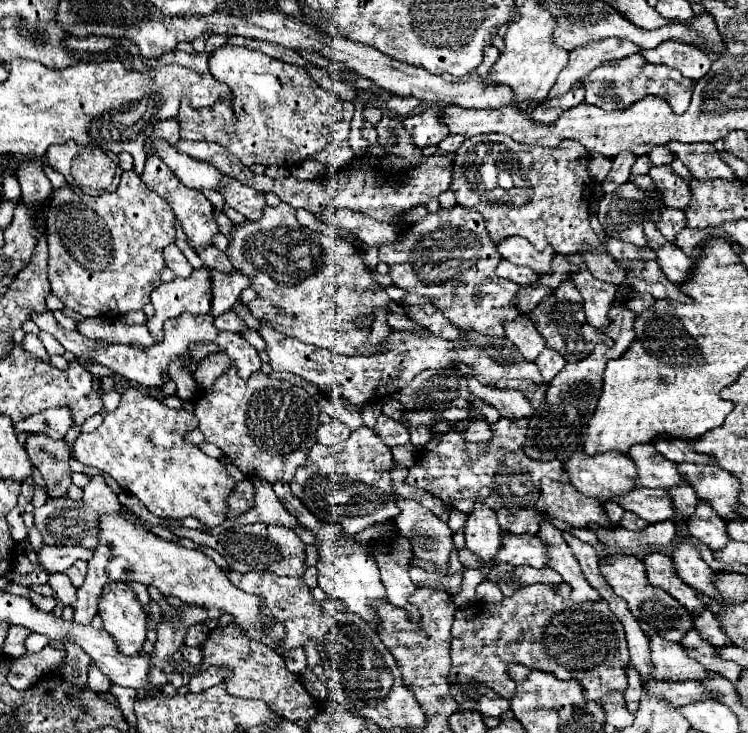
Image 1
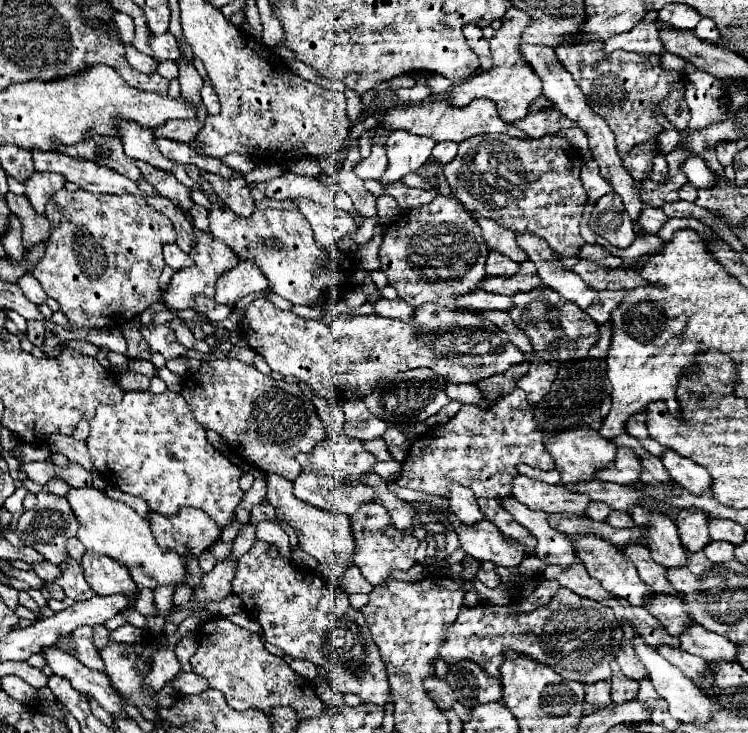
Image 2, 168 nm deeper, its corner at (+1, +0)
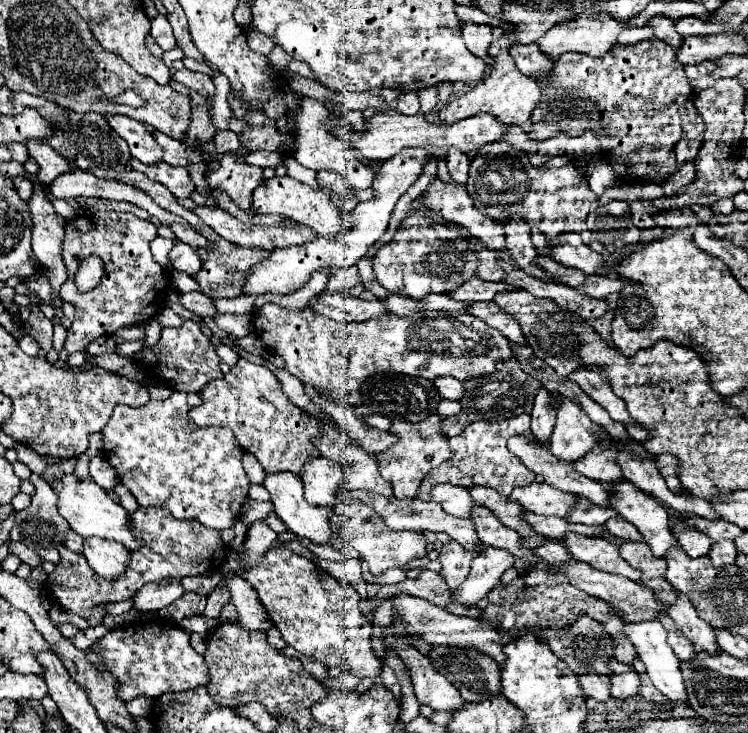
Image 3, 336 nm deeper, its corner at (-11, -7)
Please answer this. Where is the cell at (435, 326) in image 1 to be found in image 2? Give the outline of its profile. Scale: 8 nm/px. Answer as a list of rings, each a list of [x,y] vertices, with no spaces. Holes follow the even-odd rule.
[[[378,298],[374,302],[374,314],[384,316],[384,318],[398,318],[398,320],[410,320],[412,318],[412,306],[404,304],[404,300],[384,300]]]

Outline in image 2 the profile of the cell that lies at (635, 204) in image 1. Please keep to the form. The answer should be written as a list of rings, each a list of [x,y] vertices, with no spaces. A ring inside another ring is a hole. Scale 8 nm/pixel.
[[[616,192],[602,196],[590,214],[588,226],[612,246],[628,248],[634,242],[634,230],[630,228],[630,216]]]

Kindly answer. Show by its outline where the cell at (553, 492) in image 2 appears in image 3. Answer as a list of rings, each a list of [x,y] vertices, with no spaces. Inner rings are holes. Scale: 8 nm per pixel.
[[[530,483],[526,487],[514,487],[508,499],[516,499],[526,511],[538,515],[556,515],[566,519],[576,505],[576,495],[562,493],[546,483]]]

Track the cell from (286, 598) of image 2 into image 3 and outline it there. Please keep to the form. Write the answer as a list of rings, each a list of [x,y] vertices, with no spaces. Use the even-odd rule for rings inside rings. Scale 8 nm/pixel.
[[[288,547],[270,549],[260,565],[250,569],[244,579],[256,589],[260,603],[268,611],[274,627],[282,633],[286,645],[294,647],[298,653],[312,657],[314,661],[322,663],[324,667],[338,665],[342,671],[354,673],[360,681],[366,681],[368,687],[380,685],[382,681],[382,659],[372,649],[372,625],[366,621],[366,617],[360,611],[360,595],[356,589],[332,575],[328,575],[324,569],[314,565],[310,559],[296,555]]]

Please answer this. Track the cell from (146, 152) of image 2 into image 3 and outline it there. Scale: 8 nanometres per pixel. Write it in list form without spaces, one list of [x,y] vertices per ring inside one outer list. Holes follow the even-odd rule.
[[[104,115],[104,119],[128,143],[134,159],[148,165],[156,165],[162,161],[164,149],[154,141],[154,137],[140,121],[124,115]]]

